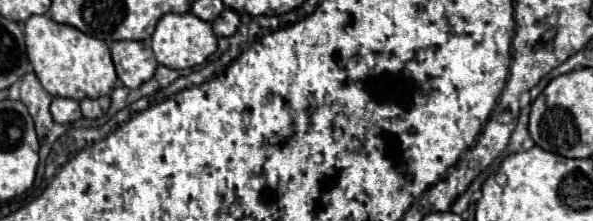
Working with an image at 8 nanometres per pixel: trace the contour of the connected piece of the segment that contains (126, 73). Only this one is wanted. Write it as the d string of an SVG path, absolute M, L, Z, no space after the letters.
M137 40L113 42L111 56L117 70L117 78L127 88L139 88L155 74L157 60L147 42Z

